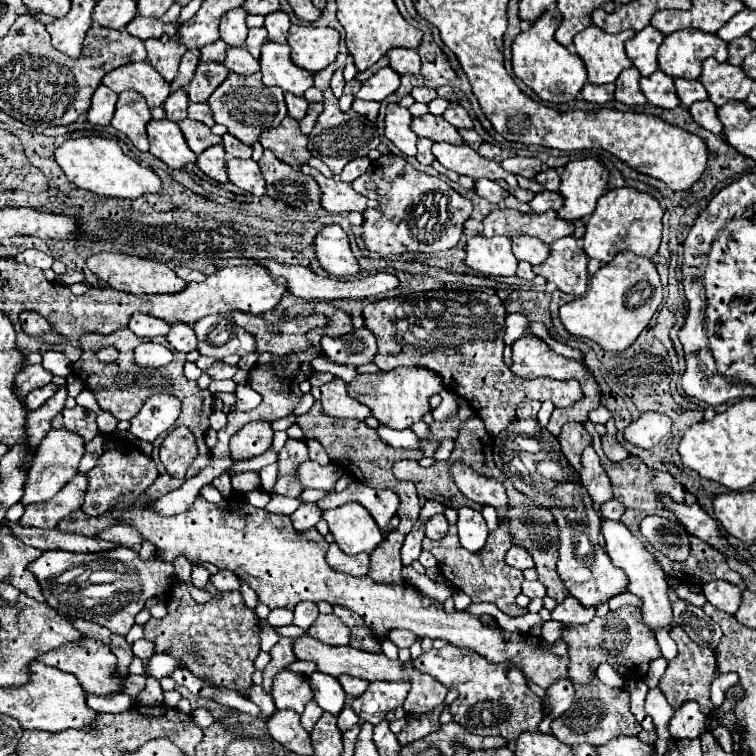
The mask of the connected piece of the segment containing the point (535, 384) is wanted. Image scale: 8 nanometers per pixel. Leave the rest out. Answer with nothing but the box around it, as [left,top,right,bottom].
[363,290,581,436]

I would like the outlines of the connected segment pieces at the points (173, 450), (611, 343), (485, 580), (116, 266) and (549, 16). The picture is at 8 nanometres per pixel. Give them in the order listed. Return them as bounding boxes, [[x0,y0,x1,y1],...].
[[159,428,197,480],[559,254,663,352],[423,522,527,616],[85,252,187,294],[511,10,615,104]]

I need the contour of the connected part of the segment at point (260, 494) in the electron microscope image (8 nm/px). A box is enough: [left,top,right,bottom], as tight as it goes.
[245,490,271,508]

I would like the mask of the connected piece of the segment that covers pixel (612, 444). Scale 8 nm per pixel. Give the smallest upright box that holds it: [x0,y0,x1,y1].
[603,420,629,462]

